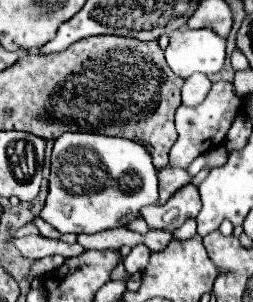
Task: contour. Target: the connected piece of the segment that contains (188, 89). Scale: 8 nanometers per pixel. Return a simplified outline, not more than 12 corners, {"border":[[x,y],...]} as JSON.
{"border":[[194,73],[182,87],[182,103],[200,105],[212,81],[204,73]]}

